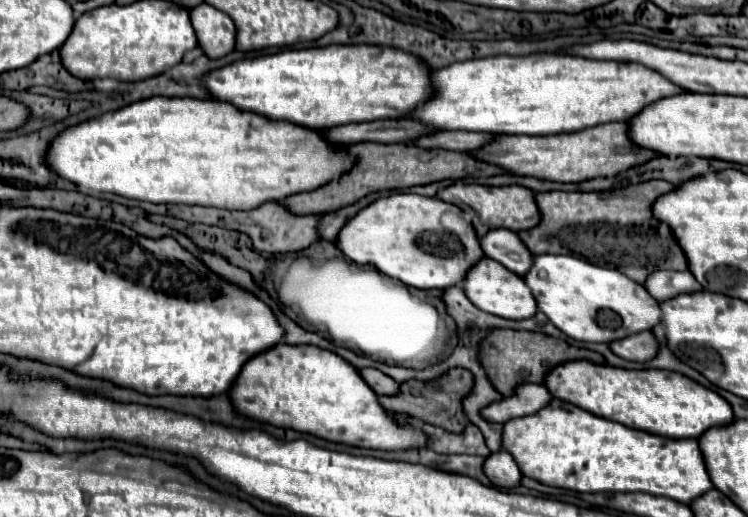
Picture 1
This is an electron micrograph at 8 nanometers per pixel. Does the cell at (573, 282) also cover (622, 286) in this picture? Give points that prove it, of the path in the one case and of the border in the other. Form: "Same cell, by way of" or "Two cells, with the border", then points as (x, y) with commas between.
Same cell, by way of (588, 290), (603, 280)

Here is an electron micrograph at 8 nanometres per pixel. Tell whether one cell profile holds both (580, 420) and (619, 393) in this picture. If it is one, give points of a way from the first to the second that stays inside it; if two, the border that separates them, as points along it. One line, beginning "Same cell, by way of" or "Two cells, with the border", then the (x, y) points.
Two cells, with the border (552, 398), (572, 403), (589, 413), (593, 413), (593, 415), (597, 415), (597, 417), (610, 419), (625, 425), (625, 427), (648, 431), (655, 435)

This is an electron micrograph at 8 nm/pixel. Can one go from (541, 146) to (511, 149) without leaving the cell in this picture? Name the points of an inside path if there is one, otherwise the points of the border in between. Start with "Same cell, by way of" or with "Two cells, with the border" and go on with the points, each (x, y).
Same cell, by way of (526, 143)

